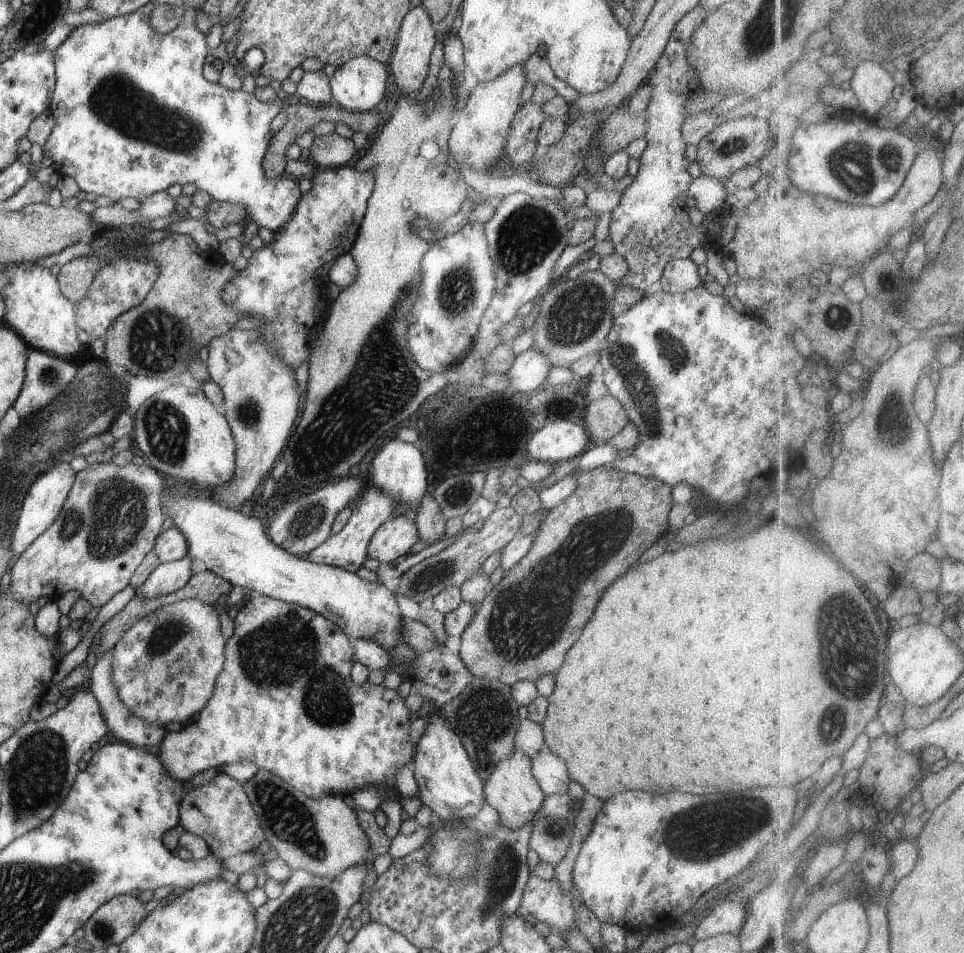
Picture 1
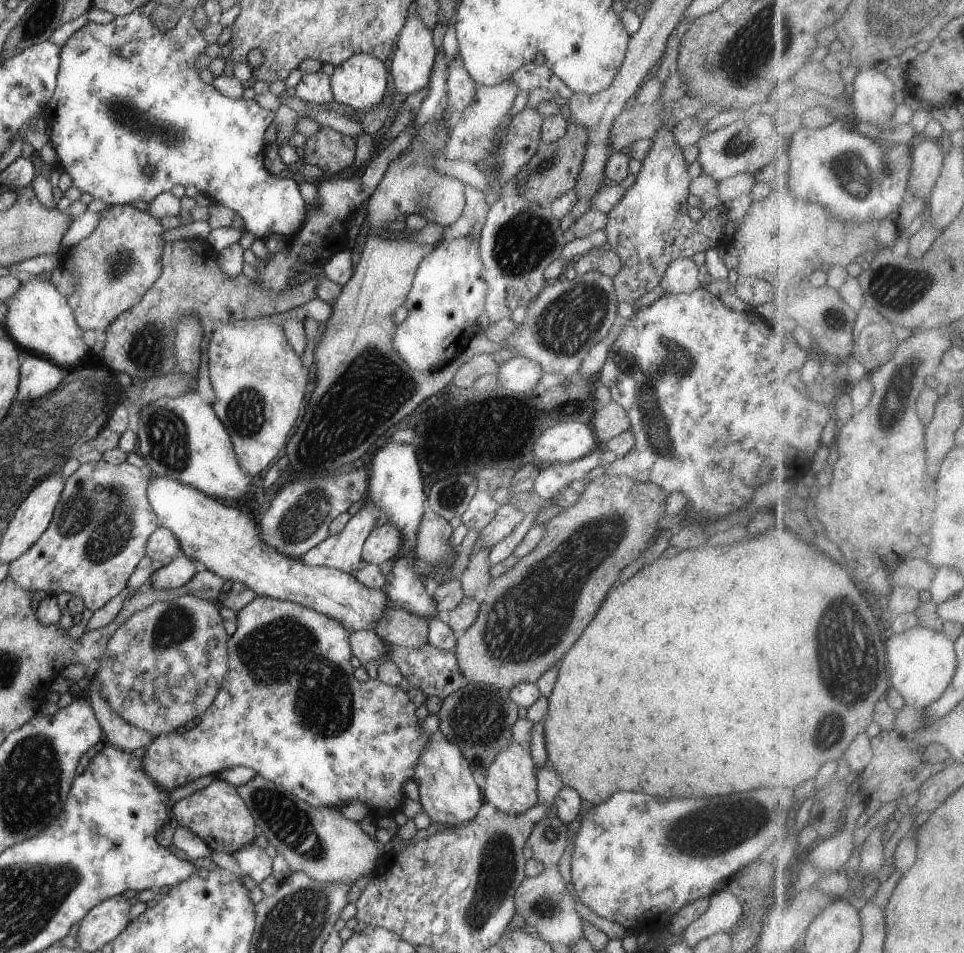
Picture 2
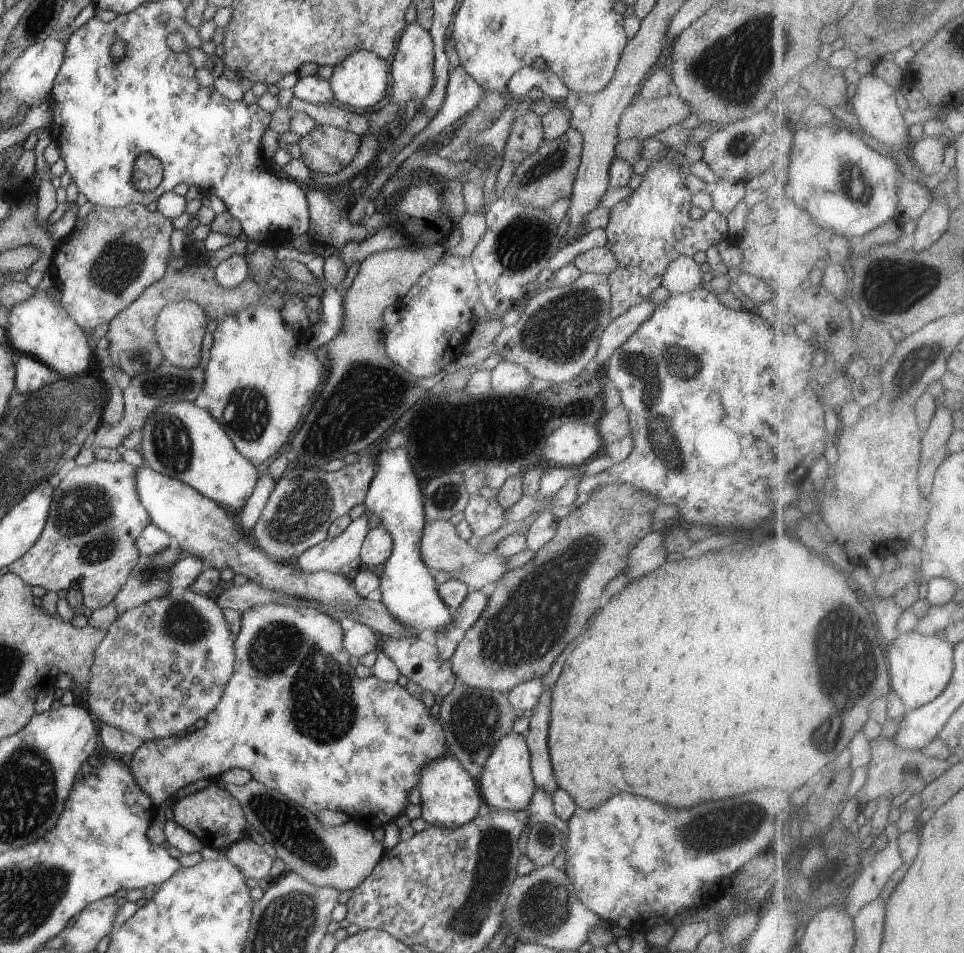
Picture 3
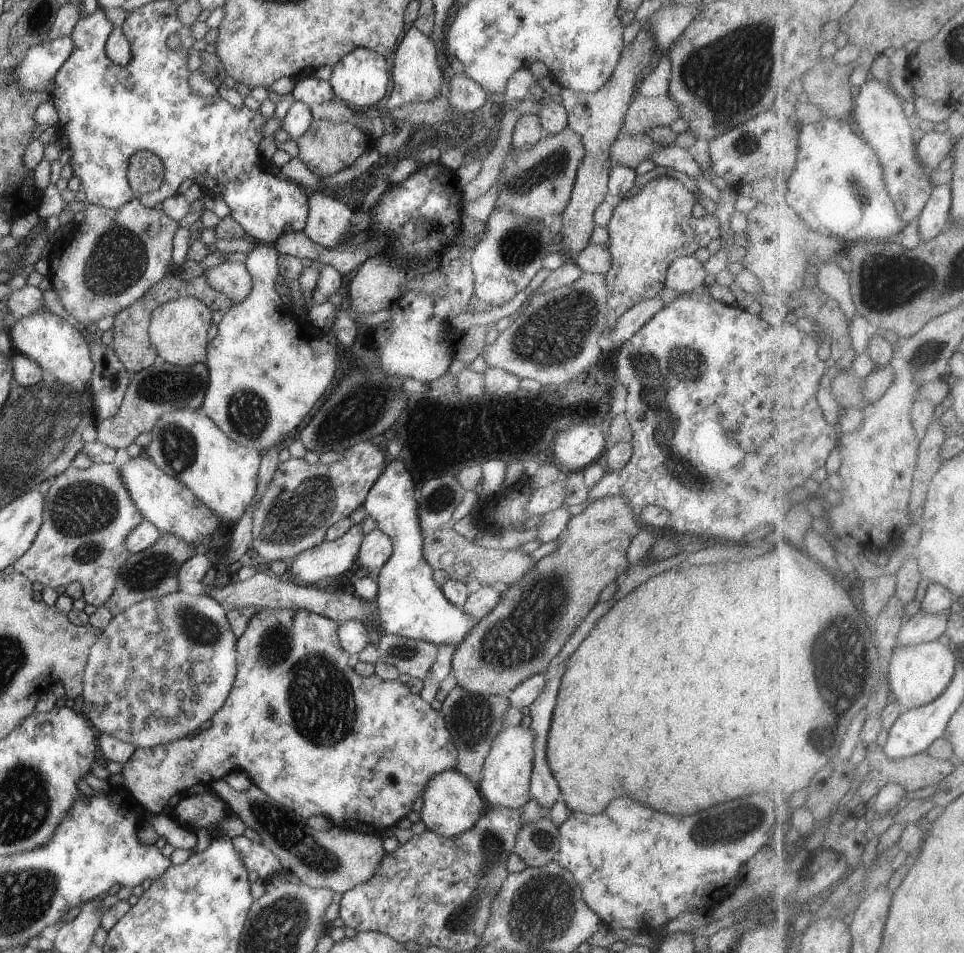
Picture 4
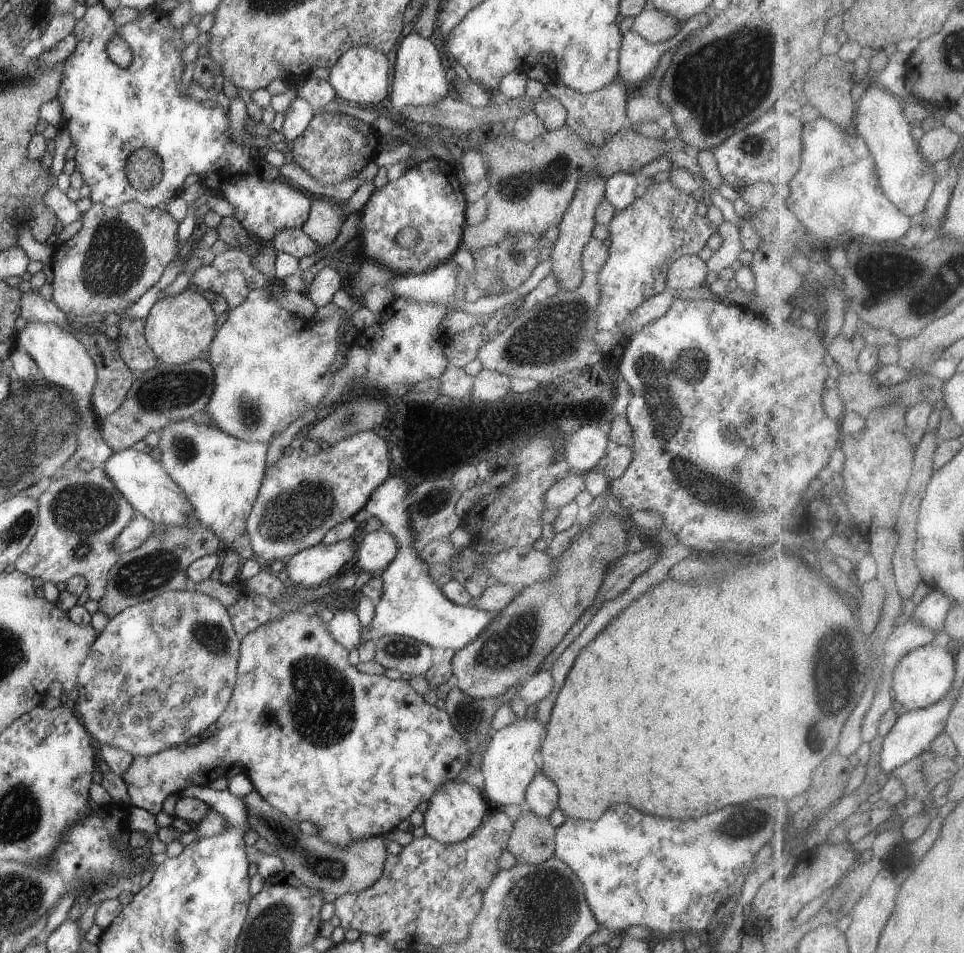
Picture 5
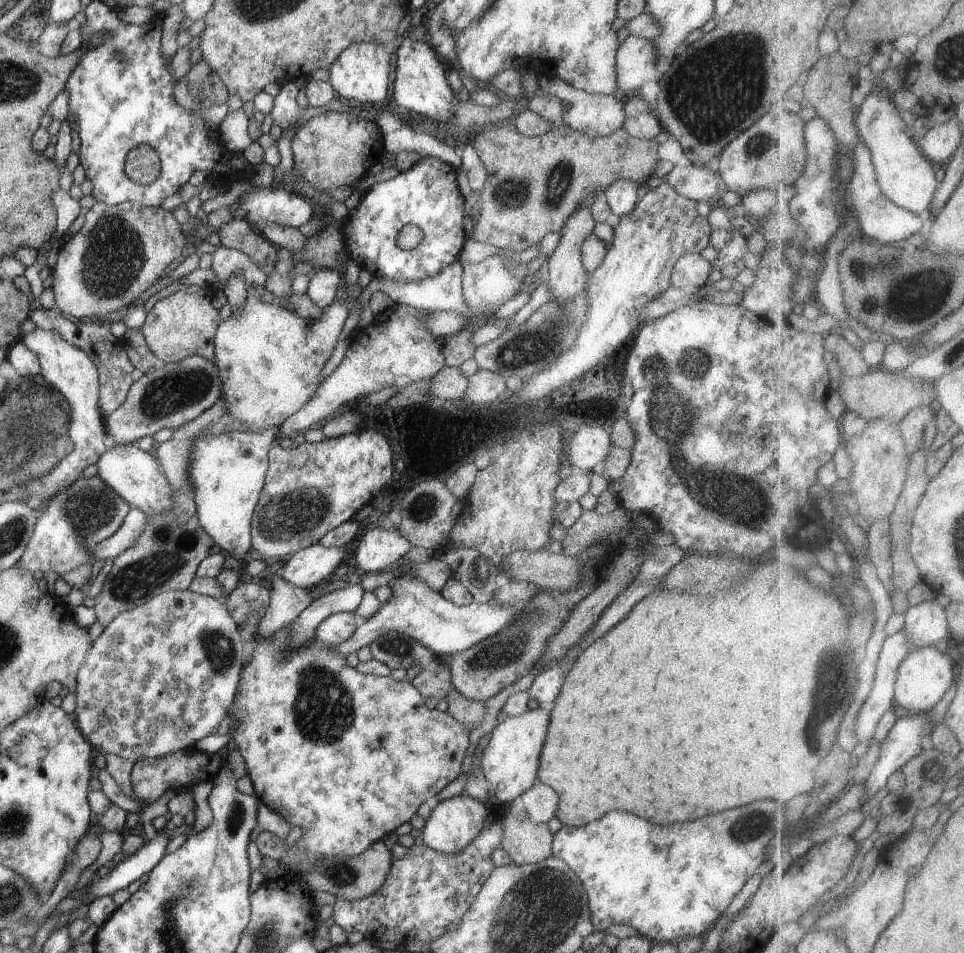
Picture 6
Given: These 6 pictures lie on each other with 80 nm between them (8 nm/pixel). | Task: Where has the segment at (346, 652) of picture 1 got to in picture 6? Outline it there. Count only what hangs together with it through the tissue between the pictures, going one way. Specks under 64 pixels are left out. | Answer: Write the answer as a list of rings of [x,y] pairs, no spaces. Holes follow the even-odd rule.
[[[286,627],[280,628],[280,632],[276,632],[272,638],[266,638],[266,640],[258,635],[258,638],[254,638],[251,644],[247,645],[246,655],[248,658],[246,664],[242,666],[238,694],[236,694],[236,700],[229,710],[221,731],[227,732],[231,728],[234,730],[232,738],[236,742],[238,752],[244,758],[243,762],[248,769],[247,776],[253,783],[258,801],[280,814],[280,817],[284,818],[284,821],[288,822],[290,826],[302,830],[302,835],[295,846],[291,850],[287,850],[280,860],[281,864],[292,874],[299,875],[310,870],[312,866],[316,866],[316,862],[320,862],[320,858],[330,858],[336,854],[354,858],[358,854],[362,854],[364,850],[368,850],[368,846],[372,846],[374,842],[384,841],[388,834],[395,833],[397,828],[404,823],[409,823],[422,804],[432,803],[436,795],[460,775],[462,762],[464,762],[470,746],[471,731],[466,730],[466,726],[462,726],[448,712],[430,710],[425,704],[424,696],[406,679],[394,681],[390,676],[378,677],[360,673],[356,668],[348,666],[347,658],[334,652],[330,644],[318,644],[315,639],[308,646],[302,646],[298,650],[290,650],[288,640],[290,640],[290,632]],[[226,747],[218,751],[217,754],[208,754],[208,752],[200,752],[194,749],[192,754],[187,754],[186,751],[176,754],[168,754],[164,758],[148,758],[140,760],[134,764],[131,771],[130,781],[134,794],[144,800],[144,804],[151,805],[155,800],[158,800],[164,792],[181,791],[192,788],[198,782],[211,782],[216,776],[219,767],[225,760]]]

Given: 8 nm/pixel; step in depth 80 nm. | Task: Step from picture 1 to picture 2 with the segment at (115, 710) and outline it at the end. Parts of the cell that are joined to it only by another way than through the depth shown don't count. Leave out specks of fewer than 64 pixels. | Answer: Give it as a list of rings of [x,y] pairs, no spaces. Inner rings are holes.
[[[96,675],[92,677],[90,684],[90,702],[96,716],[96,720],[100,722],[102,728],[103,742],[110,746],[116,746],[118,750],[124,752],[136,752],[146,748],[150,742],[154,742],[155,736],[146,734],[144,730],[132,726],[130,722],[124,721],[116,713],[112,712],[112,708],[108,706],[106,698],[102,698],[100,690],[98,690],[98,682]]]

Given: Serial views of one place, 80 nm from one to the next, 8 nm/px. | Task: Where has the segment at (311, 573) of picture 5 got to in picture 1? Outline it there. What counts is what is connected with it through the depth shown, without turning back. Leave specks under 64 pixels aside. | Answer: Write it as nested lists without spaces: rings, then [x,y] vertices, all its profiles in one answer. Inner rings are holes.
[[[368,482],[357,498],[358,504],[354,506],[352,515],[348,523],[340,532],[331,535],[323,544],[314,548],[307,556],[309,561],[339,567],[352,573],[358,573],[368,559],[368,544],[370,538],[374,536],[374,532],[394,516],[394,510],[398,506],[398,502],[394,498],[390,498],[388,494],[384,494],[380,488],[376,488],[374,484]]]

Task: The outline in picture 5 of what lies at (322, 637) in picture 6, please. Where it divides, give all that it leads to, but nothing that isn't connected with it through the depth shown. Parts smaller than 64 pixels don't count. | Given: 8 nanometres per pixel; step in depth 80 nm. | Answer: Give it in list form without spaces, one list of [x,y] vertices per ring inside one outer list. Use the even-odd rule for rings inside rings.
[[[354,609],[338,612],[326,626],[328,626],[328,632],[330,632],[332,640],[344,646],[348,652],[361,646],[363,627]]]

